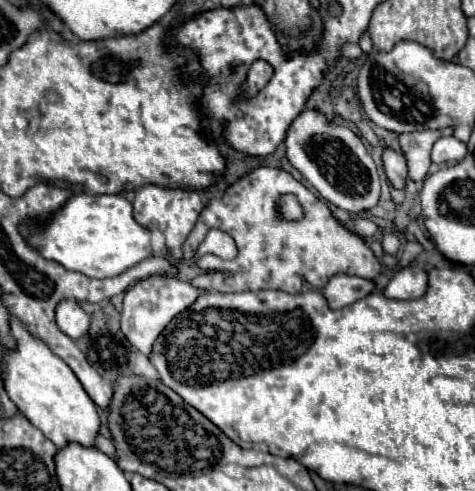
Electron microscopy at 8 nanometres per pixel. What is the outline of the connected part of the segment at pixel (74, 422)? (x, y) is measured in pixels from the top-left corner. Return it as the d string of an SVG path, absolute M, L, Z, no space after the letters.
M11 317L11 331L17 339L17 351L5 353L5 363L1 367L5 389L13 403L57 447L65 447L69 443L95 447L101 415L71 367L61 361L43 341L35 339L15 317Z

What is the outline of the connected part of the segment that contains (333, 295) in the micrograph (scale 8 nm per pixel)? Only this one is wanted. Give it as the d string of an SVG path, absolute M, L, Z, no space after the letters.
M339 273L331 277L331 281L323 287L323 293L333 309L341 309L345 305L351 305L353 301L359 301L361 297L367 297L369 293L373 293L373 289L375 289L373 279Z

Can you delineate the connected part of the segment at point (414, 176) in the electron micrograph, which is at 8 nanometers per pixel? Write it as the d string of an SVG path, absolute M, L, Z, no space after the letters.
M453 127L437 129L437 131L425 129L425 131L401 133L397 137L399 145L407 157L407 163L409 163L411 181L423 181L427 177L429 167L431 167L431 147L443 135L453 135Z

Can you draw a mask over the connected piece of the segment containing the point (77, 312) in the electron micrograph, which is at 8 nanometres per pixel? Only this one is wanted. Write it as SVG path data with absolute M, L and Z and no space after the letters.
M61 301L61 305L57 305L55 315L57 315L59 329L75 341L89 331L91 317L81 309L77 301Z

